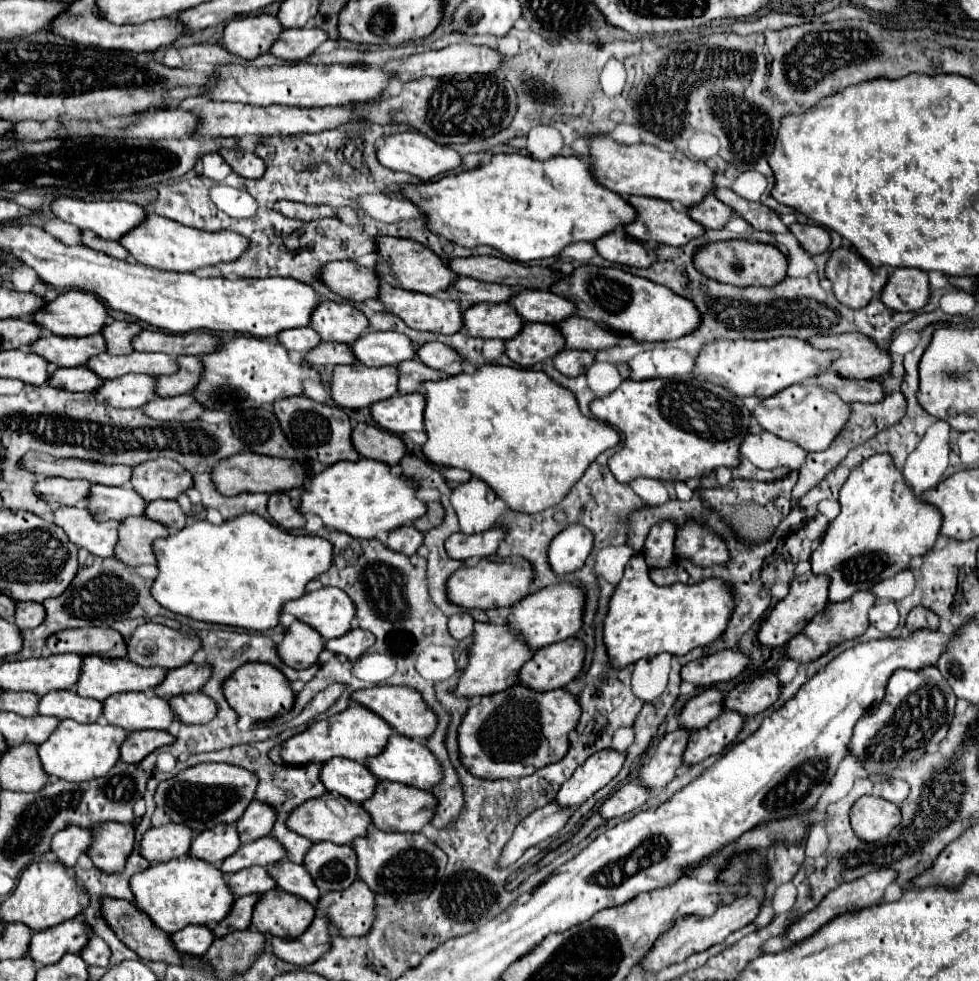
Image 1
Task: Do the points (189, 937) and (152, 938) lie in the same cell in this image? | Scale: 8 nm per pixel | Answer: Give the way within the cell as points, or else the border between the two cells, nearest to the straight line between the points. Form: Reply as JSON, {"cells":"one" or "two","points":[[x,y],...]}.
{"cells":"two","points":[[169,934],[171,947],[174,948],[174,950],[178,952],[180,956],[191,956],[201,959]]}

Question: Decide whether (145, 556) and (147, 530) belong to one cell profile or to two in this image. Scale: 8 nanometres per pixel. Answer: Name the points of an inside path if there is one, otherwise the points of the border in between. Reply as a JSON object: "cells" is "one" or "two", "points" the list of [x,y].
{"cells":"one","points":[[135,542]]}

